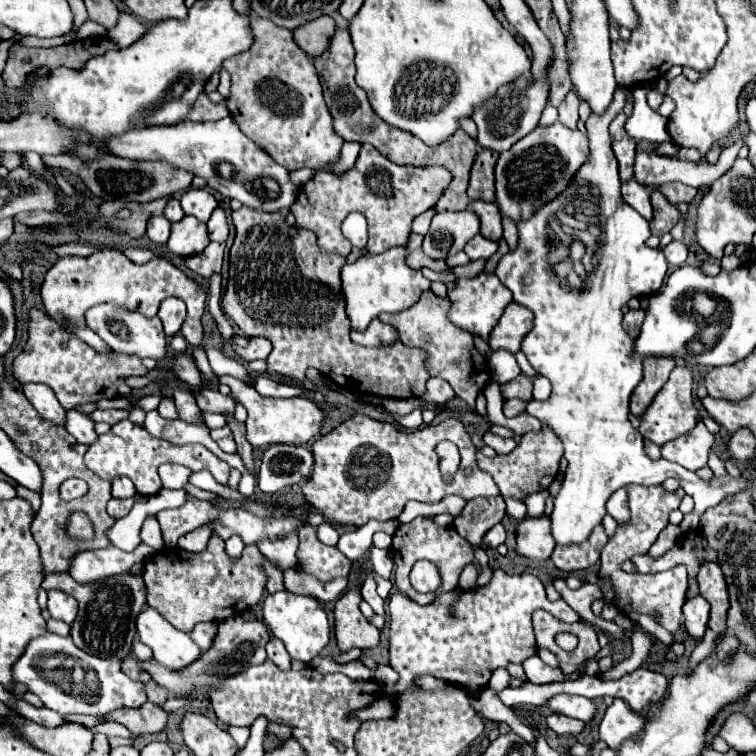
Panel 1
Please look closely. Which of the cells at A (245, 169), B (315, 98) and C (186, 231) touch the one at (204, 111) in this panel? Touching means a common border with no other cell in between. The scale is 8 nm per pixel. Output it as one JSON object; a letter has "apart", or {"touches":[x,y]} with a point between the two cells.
{"A":{"touches":[207,120]},"B":{"touches":[227,108]},"C":"apart"}

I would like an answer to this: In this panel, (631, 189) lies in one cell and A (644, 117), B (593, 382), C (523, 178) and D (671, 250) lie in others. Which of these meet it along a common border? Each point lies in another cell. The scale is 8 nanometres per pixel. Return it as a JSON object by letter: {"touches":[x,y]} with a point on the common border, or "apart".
{"A":"apart","B":{"touches":[630,205]},"C":"apart","D":"apart"}

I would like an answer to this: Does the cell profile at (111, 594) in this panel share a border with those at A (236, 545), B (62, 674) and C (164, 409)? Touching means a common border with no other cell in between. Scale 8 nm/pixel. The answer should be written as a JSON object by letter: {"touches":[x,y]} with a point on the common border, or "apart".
{"A":"apart","B":{"touches":[73,641]},"C":"apart"}

